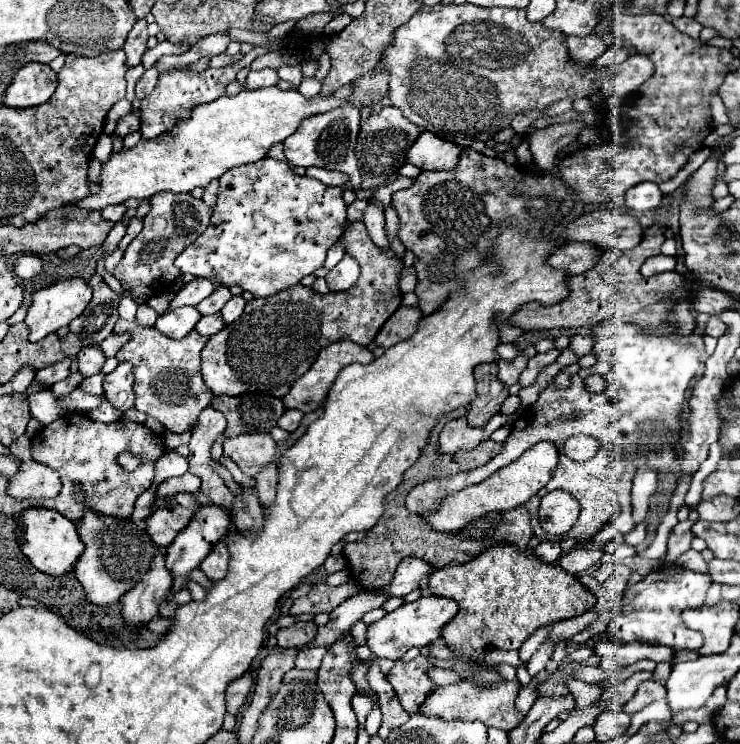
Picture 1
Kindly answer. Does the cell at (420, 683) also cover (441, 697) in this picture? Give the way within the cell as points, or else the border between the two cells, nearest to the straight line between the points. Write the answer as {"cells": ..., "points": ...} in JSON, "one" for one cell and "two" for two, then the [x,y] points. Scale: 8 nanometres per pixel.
{"cells":"two","points":[[419,711],[419,709],[425,704],[425,701],[427,701],[427,699],[431,697],[432,692],[435,690],[435,687]]}

